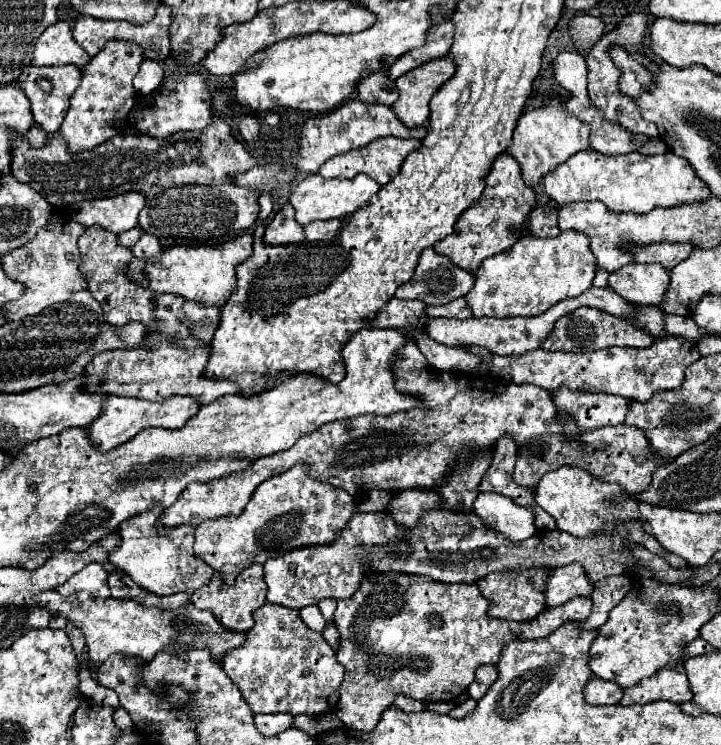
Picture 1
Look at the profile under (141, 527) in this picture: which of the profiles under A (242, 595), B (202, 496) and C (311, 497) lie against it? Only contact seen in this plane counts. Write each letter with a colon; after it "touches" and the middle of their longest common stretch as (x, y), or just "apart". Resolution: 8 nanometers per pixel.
A: touches (202, 586)
B: touches (172, 526)
C: touches (199, 557)

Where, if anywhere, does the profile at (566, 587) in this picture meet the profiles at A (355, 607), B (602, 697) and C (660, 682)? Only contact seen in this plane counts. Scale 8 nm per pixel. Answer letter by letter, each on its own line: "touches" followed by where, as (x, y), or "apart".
A: touches (568, 600)
B: apart
C: apart

